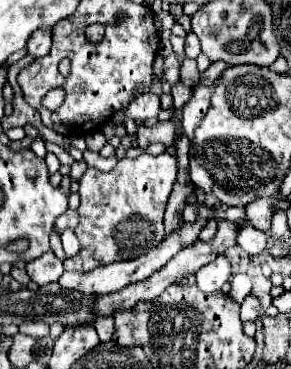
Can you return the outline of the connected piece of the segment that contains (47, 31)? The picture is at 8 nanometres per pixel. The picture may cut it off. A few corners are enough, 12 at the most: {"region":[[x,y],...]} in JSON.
{"region":[[39,27],[27,43],[35,59],[47,55],[53,29]]}

